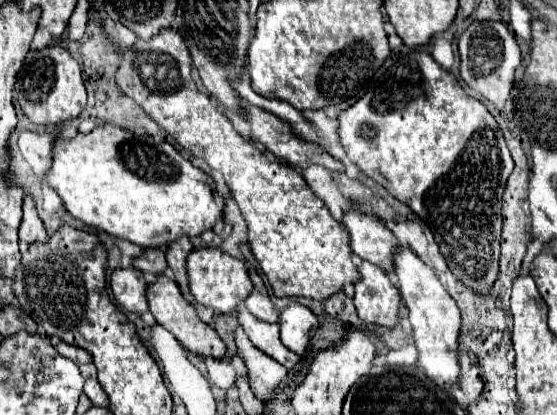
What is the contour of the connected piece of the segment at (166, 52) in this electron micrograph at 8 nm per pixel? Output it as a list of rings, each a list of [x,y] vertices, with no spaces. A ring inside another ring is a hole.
[[[164,29],[160,35],[154,35],[150,41],[138,39],[134,47],[124,53],[122,65],[116,73],[120,89],[132,97],[148,117],[152,117],[170,137],[174,137],[184,149],[188,149],[194,157],[206,159],[206,163],[220,171],[236,199],[250,233],[250,249],[260,263],[264,275],[276,297],[310,297],[316,301],[326,301],[328,297],[336,295],[348,283],[360,281],[360,273],[352,263],[352,249],[348,241],[348,229],[338,223],[330,211],[326,209],[324,201],[312,193],[312,189],[302,179],[300,171],[278,161],[268,161],[254,145],[244,141],[238,131],[232,127],[226,115],[222,115],[216,107],[212,107],[206,93],[200,93],[194,79],[190,77],[190,53],[182,41],[182,37],[172,31]]]

